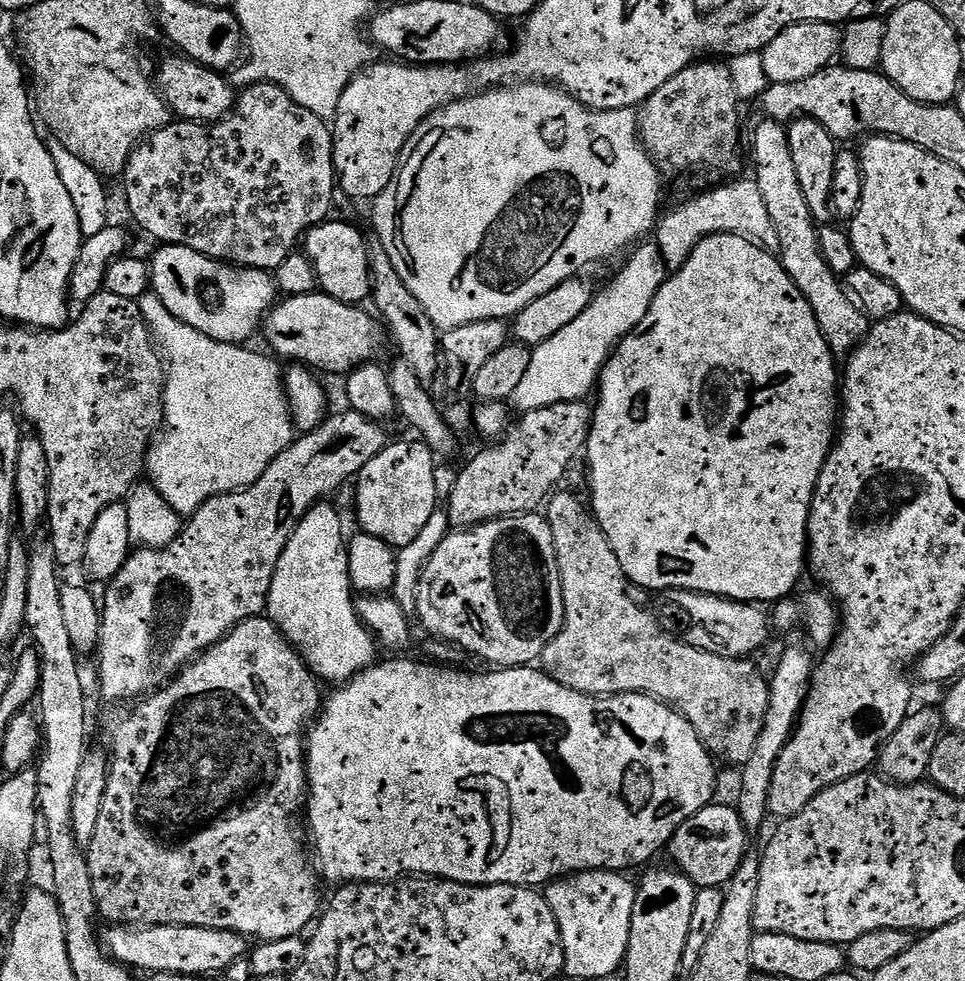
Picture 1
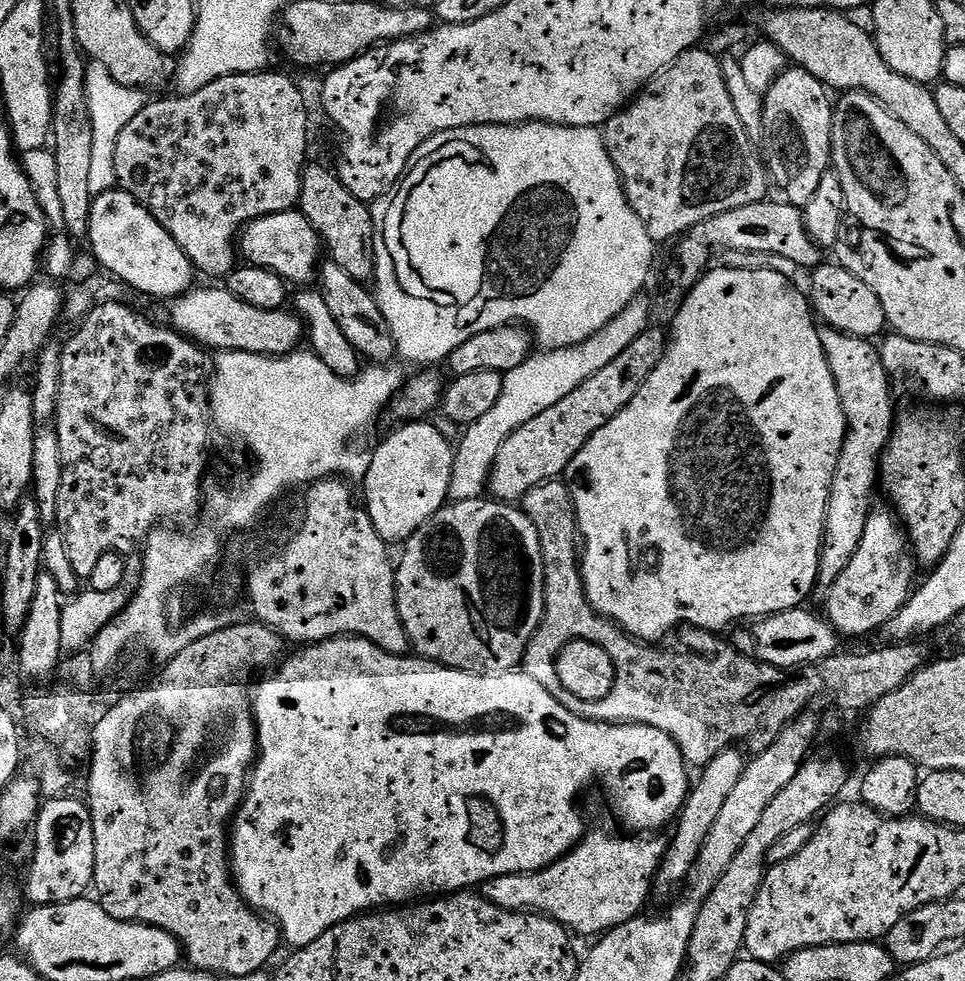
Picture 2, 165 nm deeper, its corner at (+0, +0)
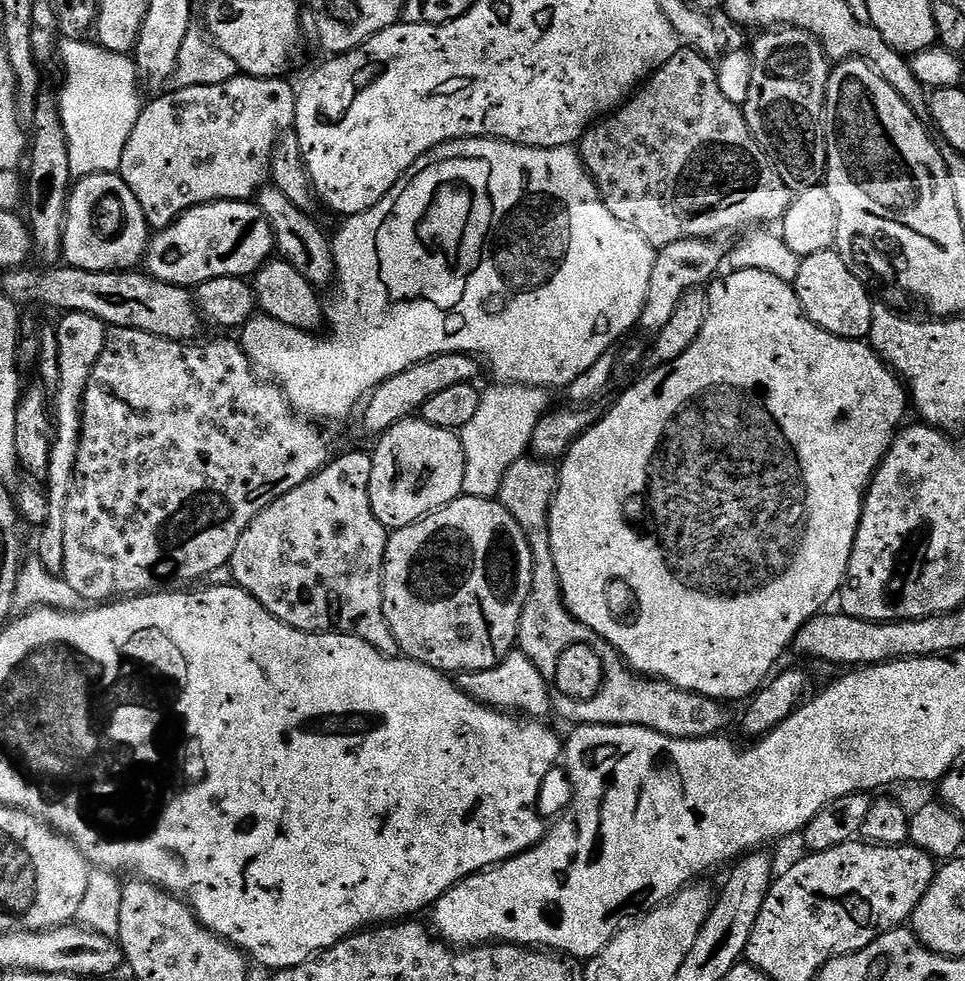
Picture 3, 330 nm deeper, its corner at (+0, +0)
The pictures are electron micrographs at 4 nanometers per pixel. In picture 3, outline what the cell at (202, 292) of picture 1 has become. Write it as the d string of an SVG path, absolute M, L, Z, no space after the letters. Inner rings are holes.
M103 172L93 176L79 177L73 183L72 192L68 196L68 213L64 223L63 259L69 268L81 268L91 272L119 272L132 270L136 264L145 259L150 243L150 229L146 222L146 214L142 214L142 206L138 206L138 198L130 194L130 186L115 172Z

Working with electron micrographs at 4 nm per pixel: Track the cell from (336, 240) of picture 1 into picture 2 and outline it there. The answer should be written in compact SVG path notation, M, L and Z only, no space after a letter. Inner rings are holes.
M299 210L279 212L258 218L244 229L238 240L238 252L254 268L277 272L292 286L308 286L317 279L322 263L322 237Z

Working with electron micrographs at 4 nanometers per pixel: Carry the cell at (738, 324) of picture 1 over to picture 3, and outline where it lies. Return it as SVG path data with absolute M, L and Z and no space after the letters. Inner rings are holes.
M766 270L729 273L707 285L708 313L694 346L673 364L644 372L641 380L626 389L620 401L587 428L559 461L560 481L550 510L550 550L554 554L554 570L558 570L560 595L568 612L617 648L633 672L645 678L664 680L675 688L711 700L744 702L764 687L784 651L793 647L802 626L821 615L827 609L824 607L837 599L864 513L864 496L872 483L872 475L892 446L893 436L905 423L904 415L910 412L910 397L896 373L867 343L839 340L807 320L793 285L774 278L774 274L766 274Z

